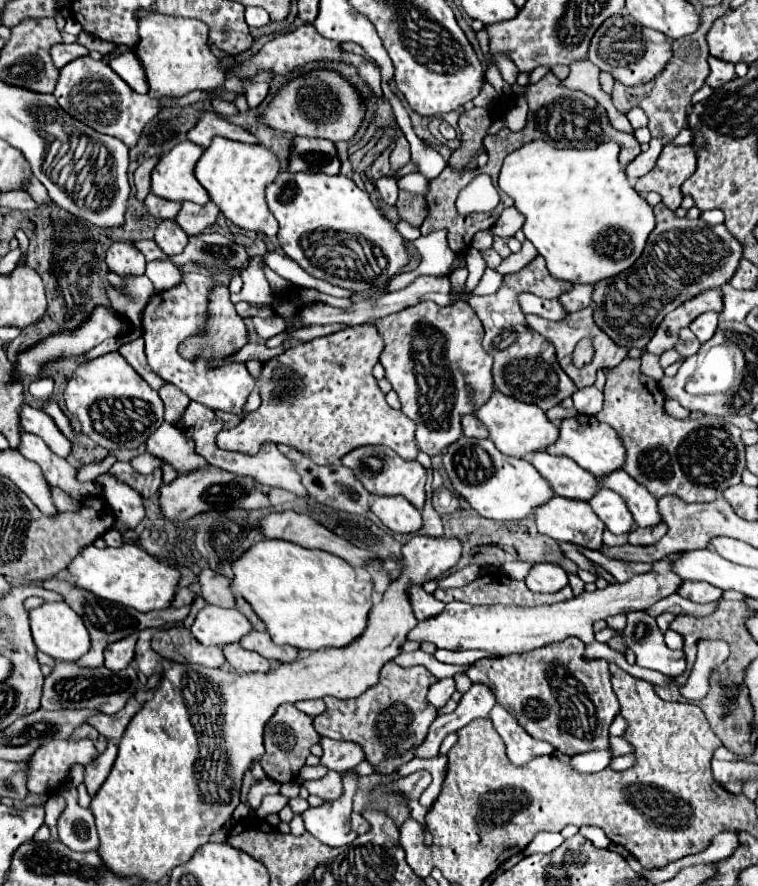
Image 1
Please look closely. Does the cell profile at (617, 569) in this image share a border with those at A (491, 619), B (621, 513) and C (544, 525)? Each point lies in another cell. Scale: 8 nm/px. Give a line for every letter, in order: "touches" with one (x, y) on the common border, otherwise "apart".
A: touches (637, 574)
B: apart
C: touches (590, 549)

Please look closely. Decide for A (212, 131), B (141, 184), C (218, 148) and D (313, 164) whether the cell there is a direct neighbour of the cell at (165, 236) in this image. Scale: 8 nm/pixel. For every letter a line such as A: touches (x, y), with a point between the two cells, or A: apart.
A: apart
B: apart
C: apart
D: apart

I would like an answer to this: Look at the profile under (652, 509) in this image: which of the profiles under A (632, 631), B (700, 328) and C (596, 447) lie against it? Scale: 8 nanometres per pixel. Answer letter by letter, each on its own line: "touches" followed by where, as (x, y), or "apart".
A: apart
B: apart
C: touches (610, 474)

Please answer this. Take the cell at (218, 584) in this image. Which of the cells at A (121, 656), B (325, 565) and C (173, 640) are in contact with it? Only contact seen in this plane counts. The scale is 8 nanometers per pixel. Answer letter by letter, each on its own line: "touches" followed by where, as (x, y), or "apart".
A: apart
B: touches (232, 590)
C: apart

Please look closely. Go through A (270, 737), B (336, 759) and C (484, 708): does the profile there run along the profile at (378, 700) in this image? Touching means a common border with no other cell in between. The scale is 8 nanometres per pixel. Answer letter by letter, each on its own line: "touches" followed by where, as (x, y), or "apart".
A: touches (314, 728)
B: touches (346, 741)
C: touches (425, 737)

